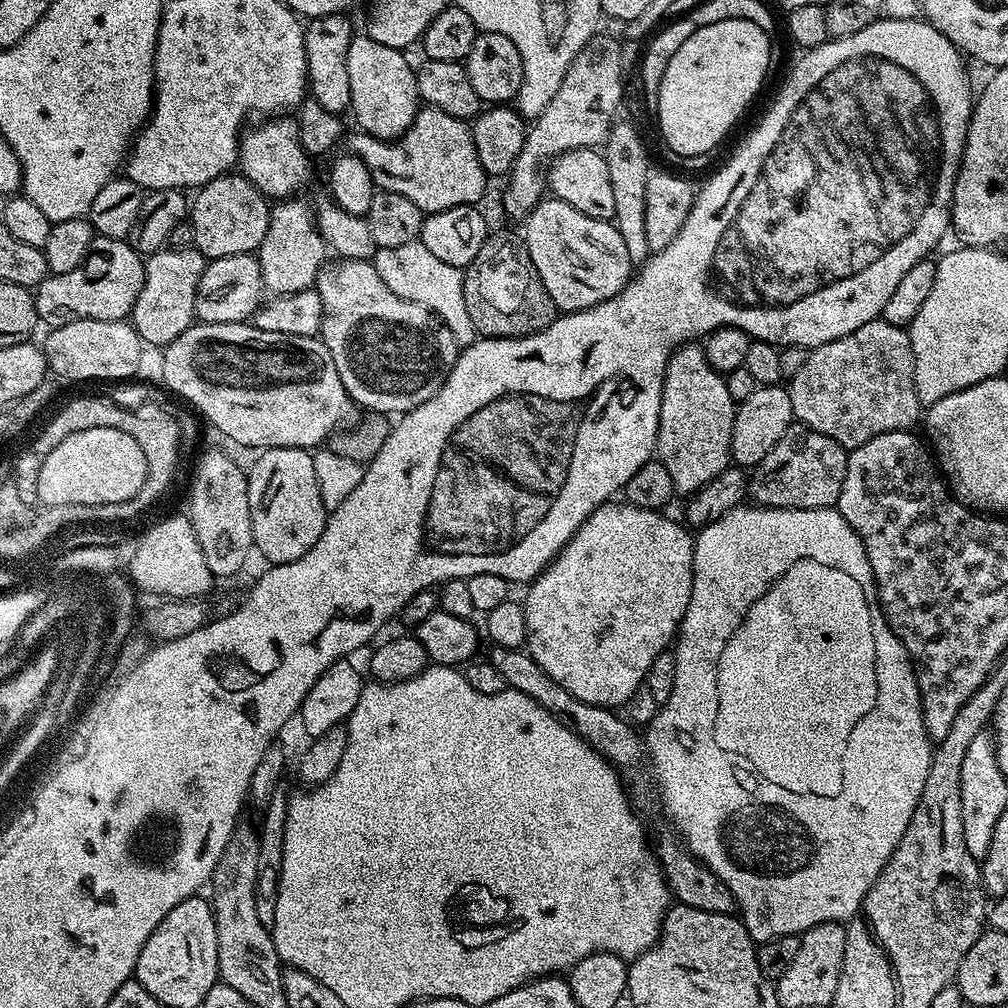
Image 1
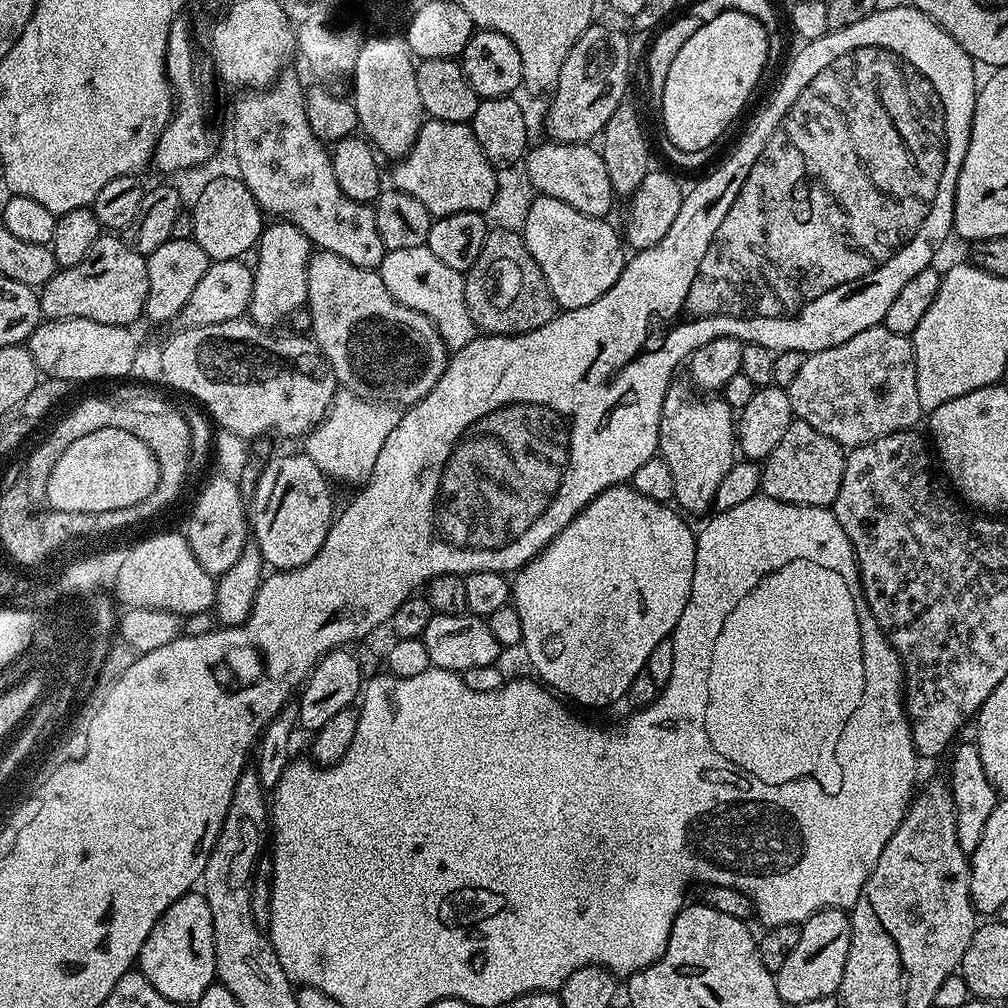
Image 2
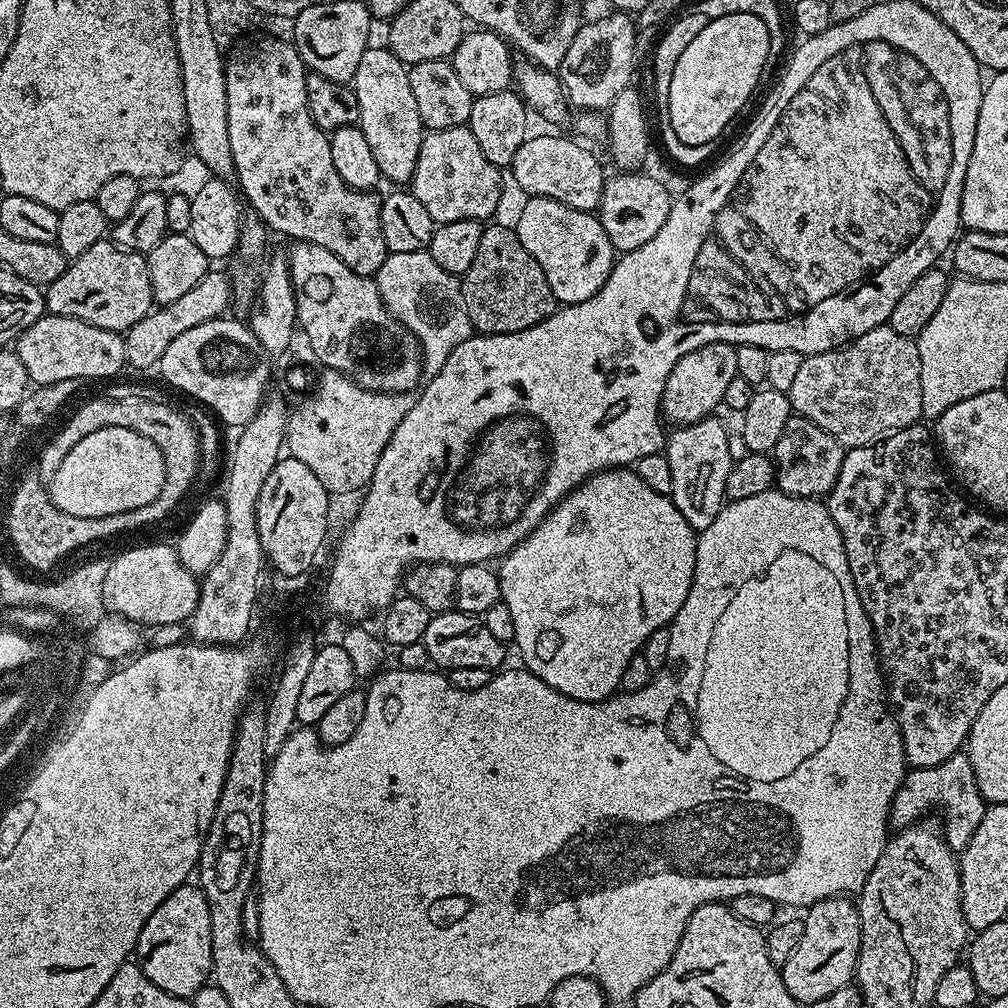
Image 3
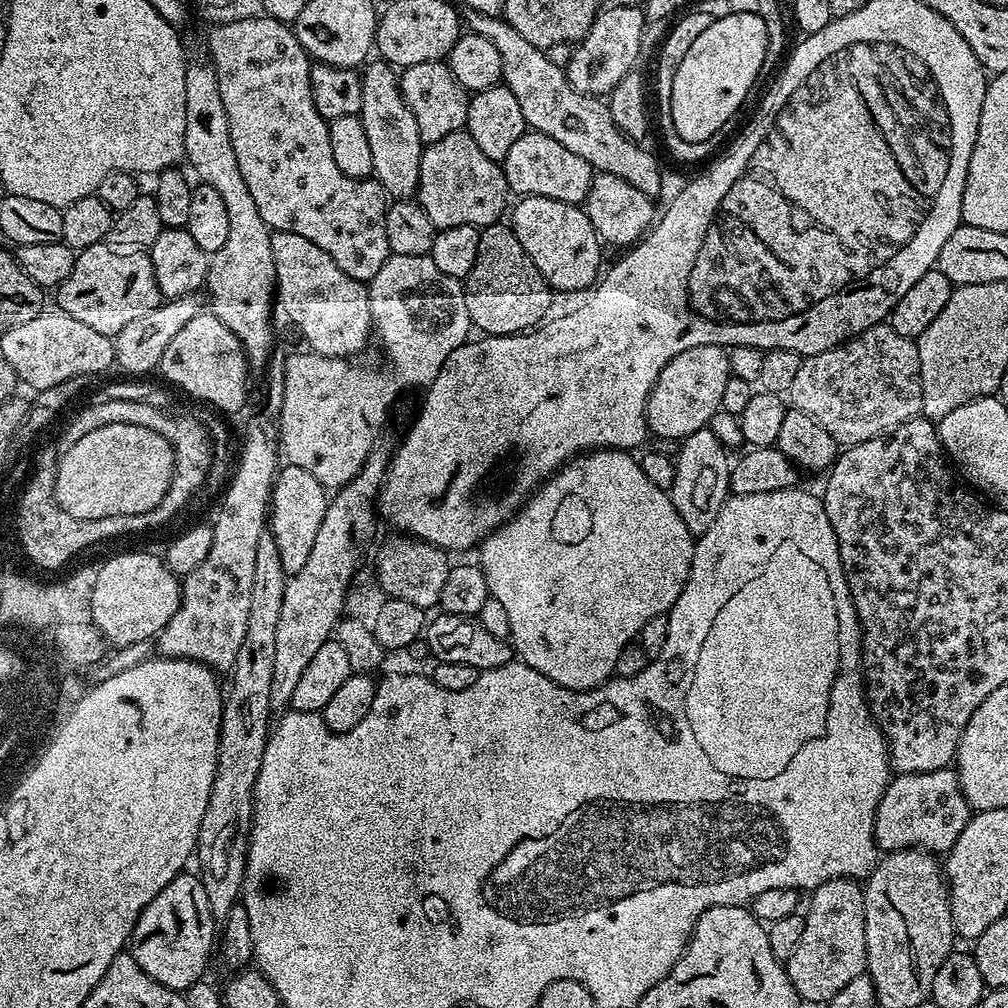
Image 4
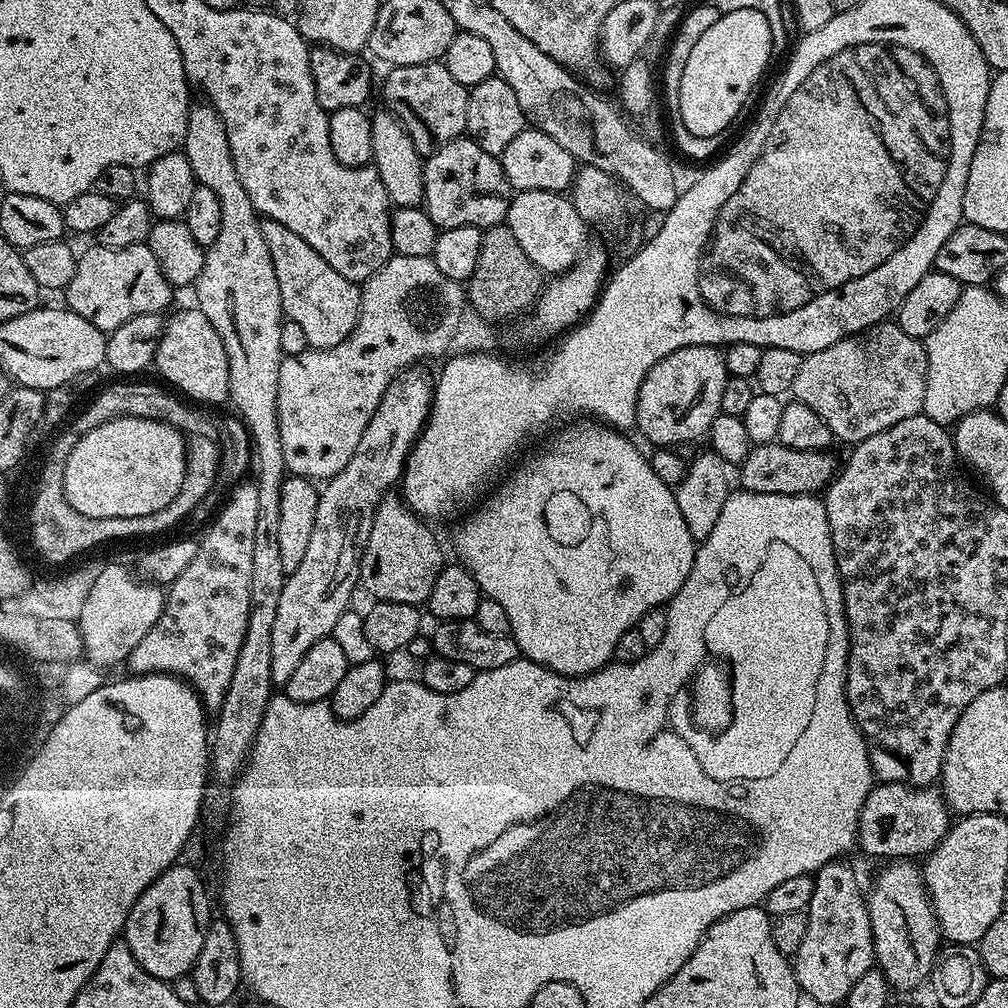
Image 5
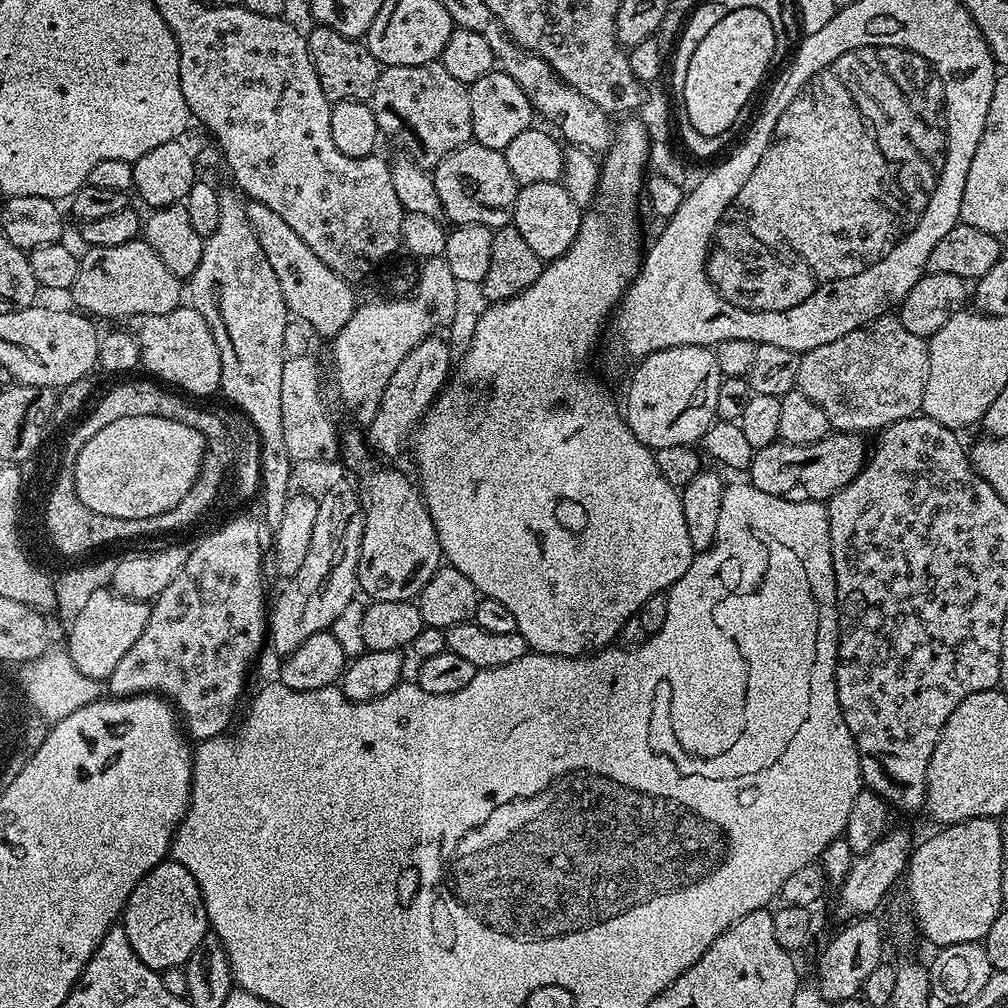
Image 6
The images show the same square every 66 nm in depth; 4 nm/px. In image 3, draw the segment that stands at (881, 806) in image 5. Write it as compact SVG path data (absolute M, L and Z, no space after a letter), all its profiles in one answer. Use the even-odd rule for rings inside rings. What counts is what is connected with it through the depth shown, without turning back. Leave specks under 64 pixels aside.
M963 751L952 755L952 759L938 766L929 768L912 768L905 771L900 789L894 794L888 823L893 829L908 828L910 825L923 821L931 808L944 808L944 824L942 835L953 852L959 854L970 842L978 822L982 822L986 801L978 790L978 782L974 778L974 768L970 766L970 758Z

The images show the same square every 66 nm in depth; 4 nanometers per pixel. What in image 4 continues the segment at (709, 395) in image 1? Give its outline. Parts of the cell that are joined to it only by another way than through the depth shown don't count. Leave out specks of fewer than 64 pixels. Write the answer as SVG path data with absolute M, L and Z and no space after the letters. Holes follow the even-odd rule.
M709 427L690 434L679 445L680 453L675 453L674 463L676 473L670 489L670 495L678 514L682 514L682 522L692 532L693 537L699 536L710 530L710 522L718 518L718 510L722 510L725 500L730 493L728 479L732 473L729 449L722 441L715 437Z

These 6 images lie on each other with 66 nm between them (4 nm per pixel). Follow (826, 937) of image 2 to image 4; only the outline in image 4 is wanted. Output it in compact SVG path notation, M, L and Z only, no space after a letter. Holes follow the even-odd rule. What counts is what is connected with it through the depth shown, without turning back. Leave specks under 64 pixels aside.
M839 876L833 880L822 882L818 887L811 889L808 900L808 912L803 913L804 929L802 930L802 939L798 941L798 946L794 950L794 954L790 954L790 958L786 961L788 977L793 986L796 987L796 992L800 995L801 1001L812 1004L827 1005L830 998L834 998L834 994L838 994L838 990L842 990L842 986L846 986L846 982L851 982L853 978L865 975L866 972L866 926L864 925L864 890L863 887L855 879Z

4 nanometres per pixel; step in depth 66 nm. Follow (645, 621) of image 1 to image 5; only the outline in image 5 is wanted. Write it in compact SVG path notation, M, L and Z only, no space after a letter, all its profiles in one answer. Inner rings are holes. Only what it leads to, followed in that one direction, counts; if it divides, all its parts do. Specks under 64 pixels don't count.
M572 422L564 427L568 426L541 452L534 453L504 485L501 483L471 513L473 516L469 520L461 522L456 532L456 548L460 551L459 563L467 568L474 582L478 582L481 593L487 599L499 602L502 610L506 610L510 618L510 635L515 638L523 659L533 660L535 664L546 666L563 676L588 676L613 663L618 638L622 638L626 630L637 627L639 619L647 611L667 605L674 594L678 594L690 574L690 566L694 566L698 544L692 539L690 530L686 530L686 518L682 518L682 510L678 510L675 491L668 488L658 474L654 474L651 459L643 456L636 449L635 442L624 437L627 435L623 431L610 428L603 422Z

